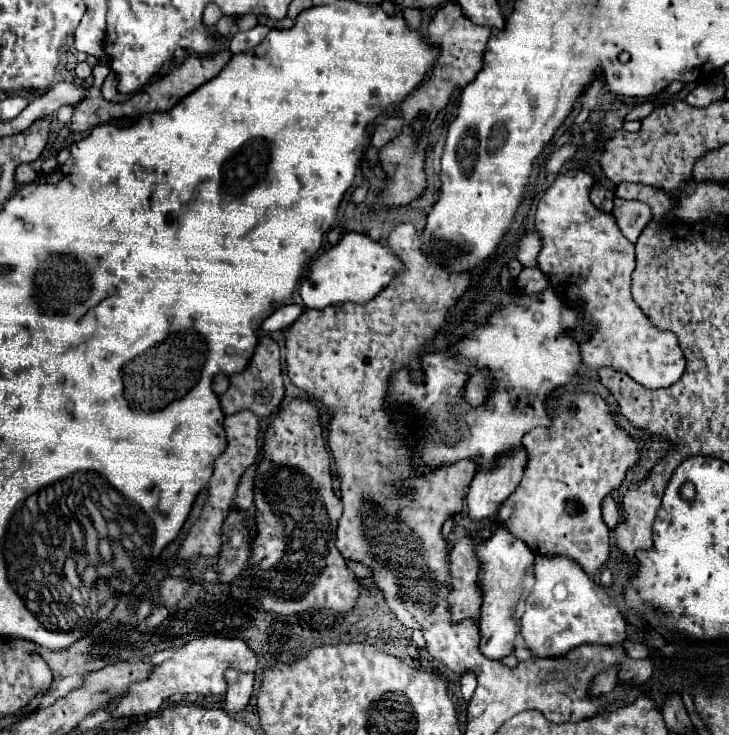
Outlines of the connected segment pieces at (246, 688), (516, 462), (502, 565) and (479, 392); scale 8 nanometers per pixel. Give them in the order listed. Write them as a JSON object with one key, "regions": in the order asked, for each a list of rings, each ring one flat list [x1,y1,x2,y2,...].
{"regions":[[[228,668,224,672,224,678,228,682,228,692,226,692,226,712,232,716,240,710,246,708,250,696,252,696,252,686,254,686,254,674,238,672,234,668]],[[522,448,512,456,500,458,496,470,478,472,466,496,470,517,471,515,472,518,475,517,474,520,486,518,497,523,498,508,520,484,524,474,524,464,526,464,526,452]],[[496,530,492,536,492,558,480,558,480,562,480,582,484,590,482,616,478,620,482,636,480,650,484,650,484,656,492,660,502,660,514,650,514,638,518,634,514,612,522,594,522,576,534,564,534,554,522,540,512,536,508,530]],[[476,372,470,382,466,384,466,392,464,392,464,400,470,404,480,404,484,402,484,396,488,394,488,384,490,384,490,376,488,372]]]}

